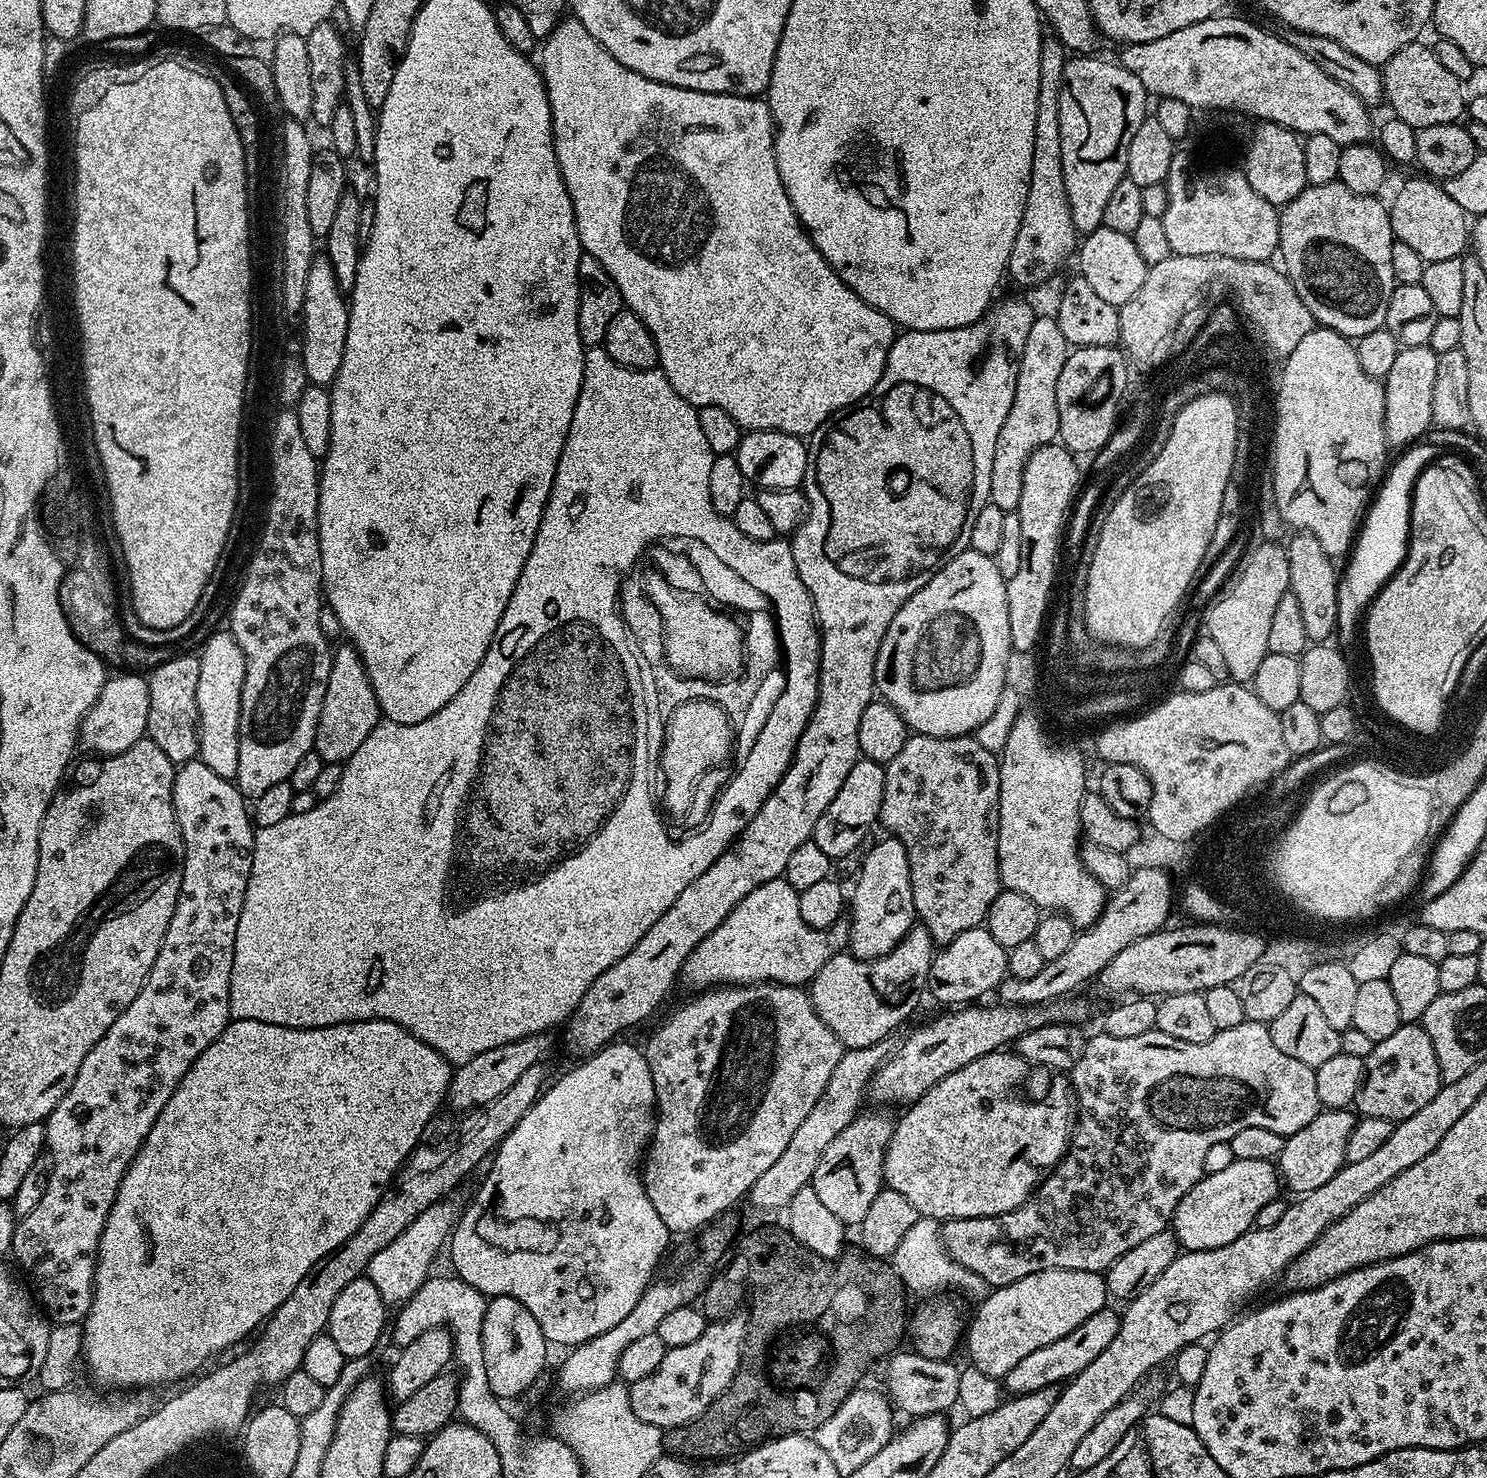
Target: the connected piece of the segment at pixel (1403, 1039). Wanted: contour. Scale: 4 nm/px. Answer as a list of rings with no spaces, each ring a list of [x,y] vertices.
[[[1404,1022],[1390,1038],[1375,1041],[1370,1054],[1364,1057],[1364,1077],[1354,1108],[1360,1116],[1399,1122],[1410,1118],[1410,1114],[1418,1114],[1438,1094],[1441,1083],[1438,1054],[1434,1054],[1430,1034],[1419,1023]]]

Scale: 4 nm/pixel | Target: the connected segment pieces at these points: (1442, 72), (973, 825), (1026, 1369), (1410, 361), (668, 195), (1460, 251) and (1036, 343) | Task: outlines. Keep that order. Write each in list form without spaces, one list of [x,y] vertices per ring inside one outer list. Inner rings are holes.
[[[1421,42],[1402,46],[1398,54],[1382,65],[1384,77],[1384,100],[1392,107],[1391,115],[1406,122],[1410,127],[1442,126],[1457,123],[1466,112],[1465,85],[1442,62],[1438,62],[1435,51]]]
[[[909,735],[898,755],[884,765],[884,793],[879,823],[884,832],[906,846],[912,901],[919,923],[932,935],[933,945],[950,943],[958,934],[979,928],[1002,890],[998,858],[1000,761],[975,735],[934,738]]]
[[[1105,1306],[1102,1310],[1098,1310],[1098,1314],[1090,1314],[1090,1318],[1082,1322],[1082,1326],[1074,1326],[1074,1330],[1070,1330],[1070,1334],[1065,1334],[1063,1338],[1058,1338],[1058,1342],[1050,1342],[1050,1346],[1042,1346],[1042,1350],[1034,1350],[1031,1354],[1026,1354],[1022,1362],[1017,1362],[1002,1377],[1003,1391],[1012,1396],[1021,1396],[1071,1380],[1082,1370],[1086,1370],[1086,1366],[1090,1366],[1090,1362],[1094,1362],[1094,1358],[1098,1358],[1098,1354],[1102,1354],[1102,1350],[1106,1350],[1110,1342],[1114,1342],[1114,1334],[1118,1334],[1120,1318],[1121,1313],[1115,1312],[1112,1306]]]
[[[1428,344],[1401,347],[1399,354],[1394,358],[1394,366],[1390,366],[1390,374],[1382,381],[1386,398],[1384,433],[1389,445],[1415,445],[1433,427],[1432,407],[1436,374],[1438,374],[1438,355]]]
[[[575,18],[561,19],[555,30],[550,35],[543,37],[542,47],[538,52],[539,56],[538,67],[543,75],[544,85],[548,91],[550,114],[552,115],[554,154],[558,158],[558,166],[564,179],[564,185],[570,194],[570,202],[574,206],[574,218],[576,219],[576,229],[578,230],[581,249],[587,255],[593,256],[606,270],[606,274],[610,274],[614,286],[618,286],[618,290],[622,294],[625,305],[636,312],[638,318],[642,318],[642,322],[650,330],[650,334],[658,346],[658,354],[660,355],[658,367],[670,382],[670,386],[674,386],[677,394],[682,398],[686,398],[686,402],[690,402],[693,408],[697,410],[706,406],[722,406],[722,410],[726,410],[726,414],[730,414],[730,418],[734,418],[734,422],[738,422],[741,430],[750,432],[785,432],[791,436],[808,438],[811,437],[813,432],[821,428],[838,410],[853,407],[866,393],[874,390],[878,378],[882,378],[882,370],[886,366],[886,358],[888,357],[890,346],[895,342],[898,335],[897,325],[893,324],[892,319],[886,314],[874,310],[874,306],[862,302],[862,298],[858,298],[858,294],[854,294],[854,290],[850,290],[850,286],[846,286],[846,282],[842,282],[840,275],[828,265],[826,258],[817,250],[814,242],[809,238],[804,227],[801,226],[798,214],[794,210],[794,206],[782,186],[782,178],[778,174],[778,166],[776,165],[776,134],[772,122],[772,112],[768,109],[768,105],[763,99],[751,96],[731,96],[725,92],[686,90],[678,86],[654,82],[650,78],[642,78],[642,74],[634,74],[634,70],[630,70],[630,66],[622,66],[622,62],[618,62],[618,58],[614,58],[614,54],[610,54],[610,50],[606,50],[606,46],[602,46],[602,42],[598,42],[598,38],[594,38],[594,34],[590,34],[590,30],[586,30],[586,26],[582,26],[582,22]]]
[[[1431,178],[1419,179],[1406,181],[1397,190],[1396,197],[1390,200],[1393,237],[1422,254],[1426,262],[1463,257],[1470,244],[1469,217],[1437,181]]]
[[[1038,316],[1030,326],[1030,334],[1026,334],[1026,346],[1020,355],[1018,378],[1014,386],[1014,406],[1010,406],[1010,414],[1006,414],[1006,422],[1002,422],[1002,430],[998,430],[998,442],[994,442],[994,466],[990,466],[989,501],[1003,512],[1015,512],[1022,502],[1022,474],[1026,470],[1026,462],[1034,450],[1043,444],[1053,443],[1060,435],[1058,422],[1058,378],[1062,375],[1062,366],[1066,366],[1066,358],[1070,351],[1068,340],[1062,334],[1055,318]]]

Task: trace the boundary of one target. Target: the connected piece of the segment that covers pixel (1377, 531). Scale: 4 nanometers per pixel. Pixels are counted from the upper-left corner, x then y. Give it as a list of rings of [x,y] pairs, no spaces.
[[[1420,442],[1409,447],[1405,452],[1408,453],[1393,468],[1391,465],[1390,471],[1379,489],[1379,492],[1381,491],[1380,497],[1378,497],[1378,492],[1375,499],[1371,501],[1370,507],[1363,517],[1358,539],[1351,549],[1352,561],[1348,564],[1348,573],[1345,576],[1343,573],[1342,576],[1342,588],[1346,593],[1347,607],[1349,604],[1352,608],[1367,609],[1375,600],[1376,593],[1388,583],[1388,579],[1404,563],[1410,539],[1410,497],[1412,490],[1417,476],[1435,461],[1432,459],[1438,455],[1438,449],[1434,444]]]

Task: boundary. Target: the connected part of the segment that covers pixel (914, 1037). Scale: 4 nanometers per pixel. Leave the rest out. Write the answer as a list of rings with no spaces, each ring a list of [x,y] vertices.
[[[1061,998],[1039,1006],[980,1002],[975,1006],[960,1006],[955,1010],[945,1011],[948,1013],[945,1016],[934,1017],[932,1024],[924,1024],[921,1028],[914,1029],[901,1044],[898,1044],[898,1051],[880,1065],[870,1085],[871,1099],[876,1099],[880,1104],[907,1106],[913,1100],[917,1100],[926,1090],[933,1088],[942,1078],[946,1078],[946,1074],[954,1074],[954,1070],[962,1070],[966,1062],[974,1062],[974,1058],[982,1058],[982,1054],[1001,1051],[1005,1046],[1016,1041],[1019,1036],[1038,1026],[1051,1023],[1080,1024],[1088,1016],[1088,1004],[1084,1000],[1072,999],[1076,998]]]

